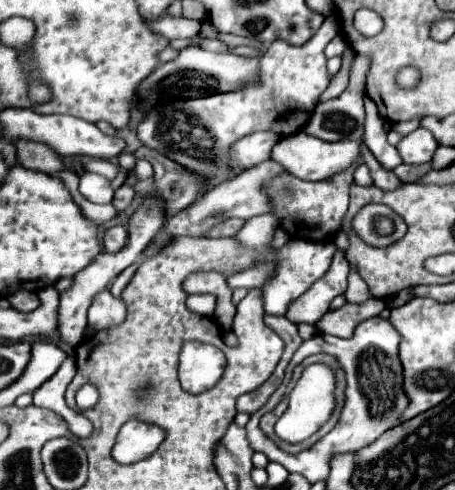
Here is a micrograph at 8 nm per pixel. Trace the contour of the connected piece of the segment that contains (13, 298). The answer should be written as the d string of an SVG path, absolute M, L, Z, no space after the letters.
M15 291L13 295L9 295L9 301L19 311L33 311L41 305L37 293L31 293L31 291Z

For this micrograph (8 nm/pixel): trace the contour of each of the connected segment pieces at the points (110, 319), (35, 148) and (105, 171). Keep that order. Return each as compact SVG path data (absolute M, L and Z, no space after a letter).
M103 289L95 295L91 307L89 307L89 327L103 331L103 329L111 329L117 327L119 323L125 321L127 315L127 307L123 303L121 297L113 297L109 289Z
M19 141L17 143L17 161L21 167L31 169L31 171L39 171L45 175L55 175L59 171L63 171L63 161L61 157L51 151L47 145L41 143L33 143L33 141Z
M91 159L87 165L85 165L85 169L87 171L91 171L91 173L99 173L99 175L103 175L105 179L115 179L115 175L117 175L117 171L119 171L119 167L115 165L115 163L111 163L111 161L107 161L107 159Z

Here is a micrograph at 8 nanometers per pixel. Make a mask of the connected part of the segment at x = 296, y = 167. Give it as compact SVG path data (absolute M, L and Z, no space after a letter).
M299 131L291 137L279 139L279 143L275 143L273 153L271 153L271 159L285 165L285 169L291 175L295 175L299 179L307 179L307 181L325 181L325 179L333 177L335 173L341 173L341 171L349 169L355 163L357 157L359 157L359 145L355 141L323 143L321 139L311 137L305 131Z

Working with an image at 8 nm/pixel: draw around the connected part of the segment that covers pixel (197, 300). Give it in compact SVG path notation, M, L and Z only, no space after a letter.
M191 295L191 297L187 299L187 305L189 305L191 311L195 311L195 313L211 317L213 311L215 311L215 297L213 297L213 295Z

